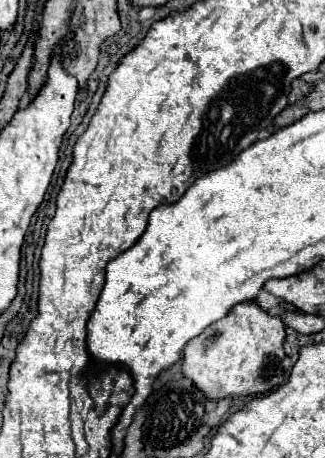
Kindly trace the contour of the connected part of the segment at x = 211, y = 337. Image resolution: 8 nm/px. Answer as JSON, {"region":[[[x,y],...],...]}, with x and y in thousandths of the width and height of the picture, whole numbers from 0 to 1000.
{"region":[[[757,657],[751,666],[714,670],[689,697],[578,745],[566,758],[560,814],[646,876],[745,862],[818,862],[874,836],[874,784],[874,705],[862,692],[800,679],[782,657]]]}

